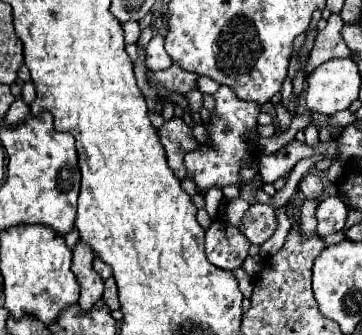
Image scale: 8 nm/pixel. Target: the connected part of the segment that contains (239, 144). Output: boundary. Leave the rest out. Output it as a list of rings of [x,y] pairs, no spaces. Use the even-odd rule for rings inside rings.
[[[220,86],[218,92],[214,94],[216,106],[214,106],[214,114],[210,116],[208,122],[208,136],[210,136],[210,144],[202,144],[196,150],[188,152],[184,158],[188,176],[196,182],[198,192],[204,194],[204,190],[210,190],[214,186],[224,188],[224,186],[246,186],[246,182],[242,182],[240,178],[240,168],[244,168],[252,158],[256,158],[260,154],[258,146],[250,140],[246,140],[246,134],[256,132],[258,128],[258,114],[260,114],[260,106],[256,102],[244,102],[238,100],[236,94],[228,88],[228,86]]]

